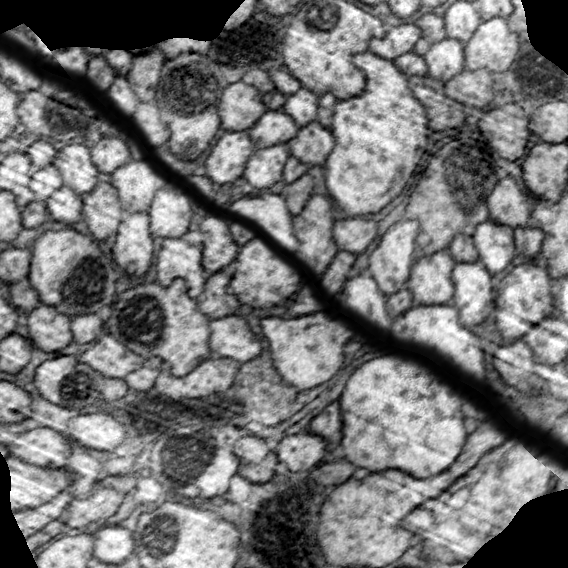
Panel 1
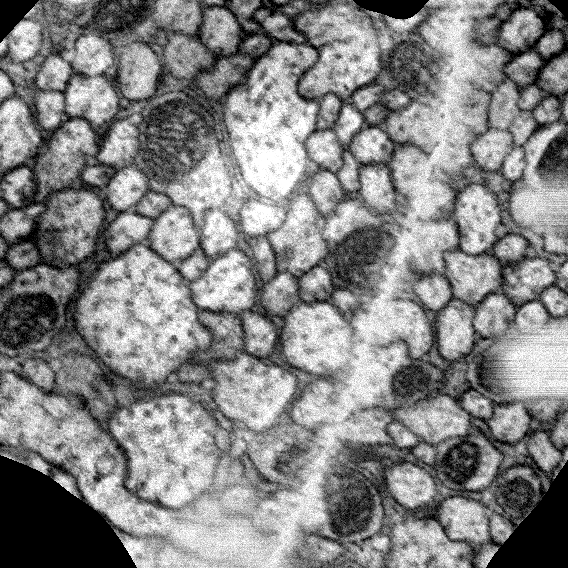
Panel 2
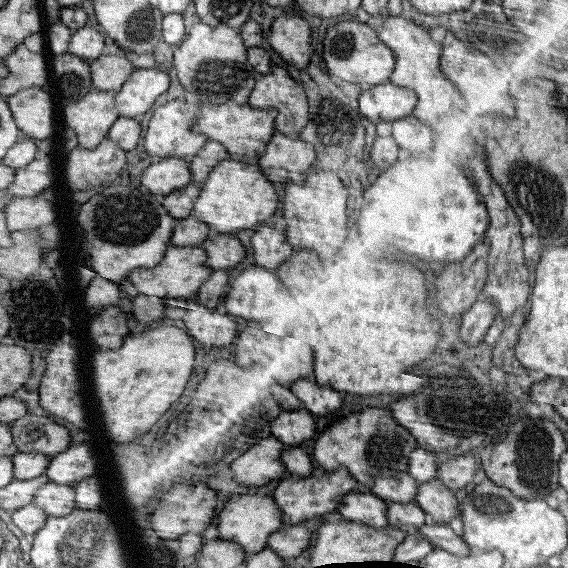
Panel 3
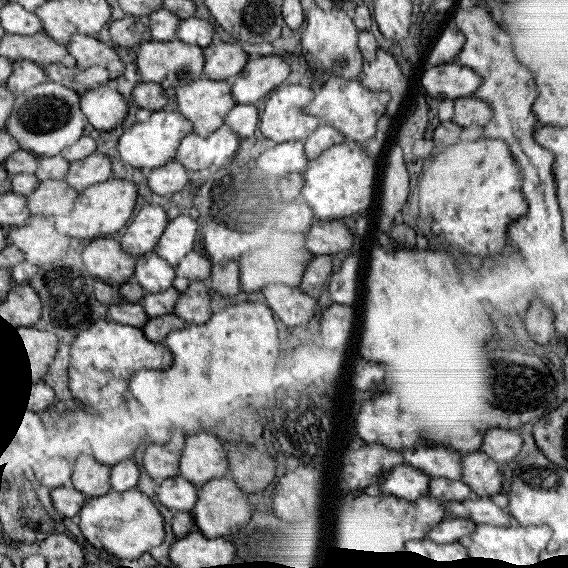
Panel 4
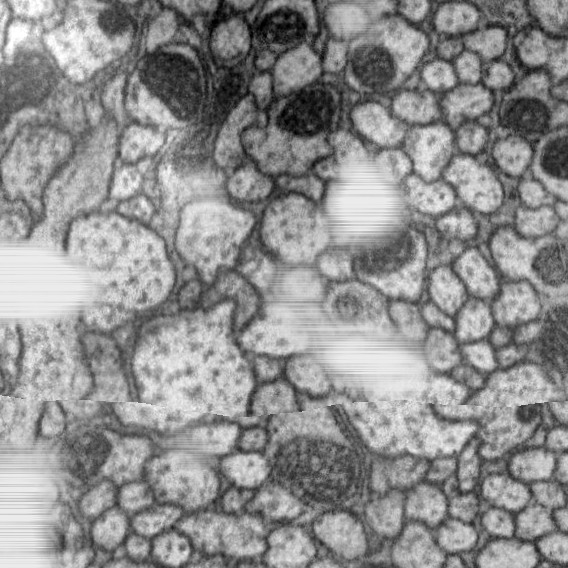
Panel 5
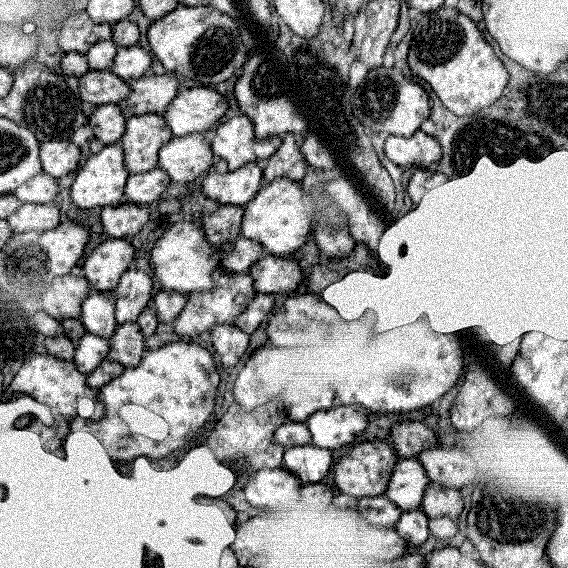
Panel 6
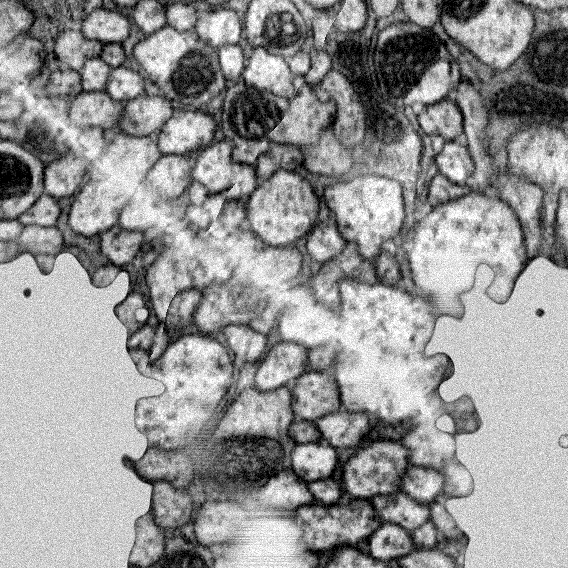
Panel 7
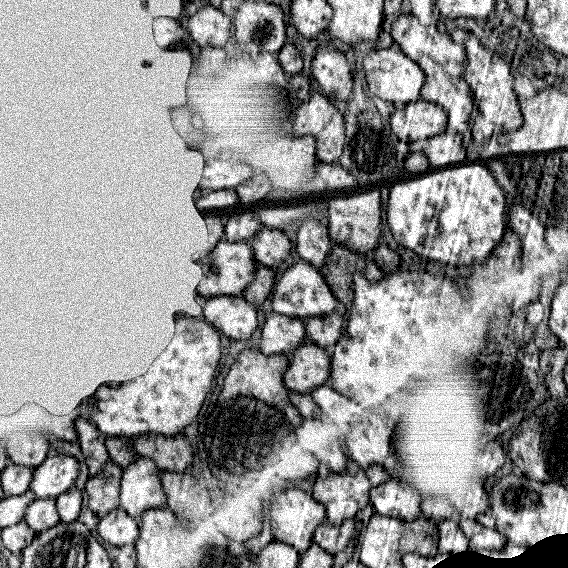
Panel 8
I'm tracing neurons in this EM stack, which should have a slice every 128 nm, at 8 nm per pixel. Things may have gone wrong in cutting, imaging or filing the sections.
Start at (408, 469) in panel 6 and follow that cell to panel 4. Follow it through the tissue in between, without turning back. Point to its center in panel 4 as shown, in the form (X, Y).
(465, 439)

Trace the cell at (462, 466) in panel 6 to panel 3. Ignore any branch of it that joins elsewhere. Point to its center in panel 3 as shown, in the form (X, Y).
(457, 474)

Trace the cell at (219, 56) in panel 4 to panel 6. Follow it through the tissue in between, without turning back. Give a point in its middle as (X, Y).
(150, 95)

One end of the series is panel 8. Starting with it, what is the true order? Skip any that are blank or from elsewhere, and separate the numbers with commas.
8, 3, 4, 2, 5, 7, 1, 6

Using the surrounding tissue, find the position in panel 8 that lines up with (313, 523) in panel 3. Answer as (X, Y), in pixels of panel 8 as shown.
(347, 518)

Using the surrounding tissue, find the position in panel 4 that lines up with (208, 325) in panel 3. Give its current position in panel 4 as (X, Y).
(294, 302)

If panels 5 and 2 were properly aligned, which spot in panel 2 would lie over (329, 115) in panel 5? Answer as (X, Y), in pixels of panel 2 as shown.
(434, 366)

